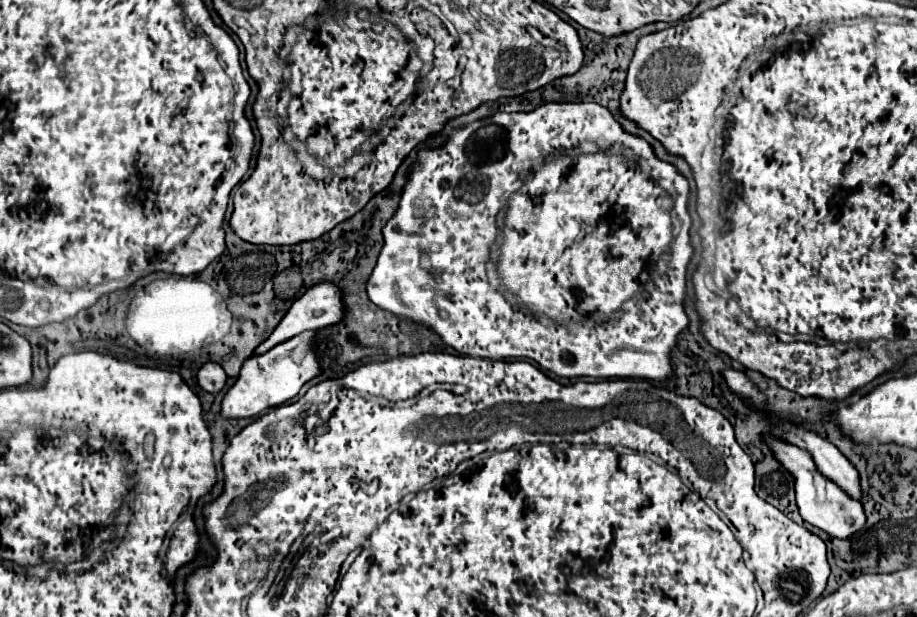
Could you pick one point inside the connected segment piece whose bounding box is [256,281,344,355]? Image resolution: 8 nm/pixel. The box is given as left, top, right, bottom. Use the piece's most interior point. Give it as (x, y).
(321, 306)

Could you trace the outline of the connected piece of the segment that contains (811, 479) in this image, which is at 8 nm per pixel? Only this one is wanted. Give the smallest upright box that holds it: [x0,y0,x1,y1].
[762,435,866,539]

